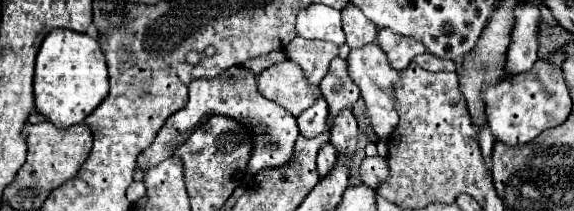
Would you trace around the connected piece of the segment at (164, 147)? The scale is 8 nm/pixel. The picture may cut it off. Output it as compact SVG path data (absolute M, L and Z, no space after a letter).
M233 65L225 69L221 75L213 79L193 79L189 85L189 101L183 109L173 113L165 125L159 129L155 135L153 143L137 157L139 169L149 169L165 161L175 147L179 147L199 125L201 121L207 121L209 115L227 115L241 125L251 129L251 139L253 139L253 149L251 157L247 161L245 175L257 175L263 169L275 169L275 167L285 167L295 159L295 139L299 135L297 121L287 109L281 105L265 99L259 89L257 89L257 75L241 65Z

